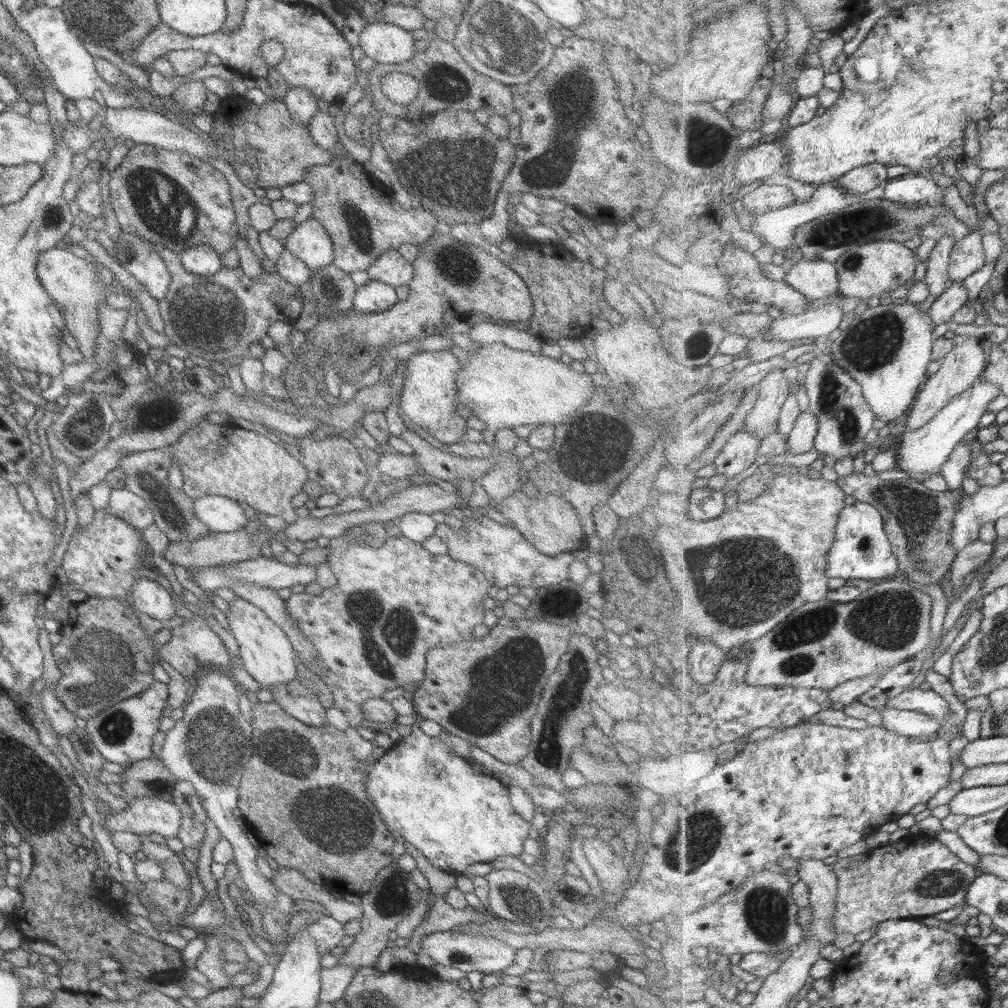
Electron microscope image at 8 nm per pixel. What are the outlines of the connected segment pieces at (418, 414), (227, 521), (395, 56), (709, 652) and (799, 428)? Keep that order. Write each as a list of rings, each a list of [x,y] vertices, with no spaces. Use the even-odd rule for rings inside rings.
[[[448,348],[431,352],[411,354],[403,360],[403,385],[397,407],[401,416],[414,428],[423,428],[442,444],[453,444],[465,437],[465,419],[456,411],[455,376],[459,371],[459,361]]]
[[[217,495],[202,496],[192,501],[195,518],[210,532],[233,532],[249,525],[241,506],[231,499]]]
[[[373,19],[365,21],[359,35],[358,46],[379,64],[401,64],[416,54],[410,31],[403,30],[391,23]]]
[[[712,640],[698,642],[689,656],[690,678],[697,683],[713,684],[722,669],[726,652]]]
[[[804,409],[797,419],[794,429],[788,435],[787,453],[791,455],[805,454],[815,446],[819,430],[819,419],[809,409]]]

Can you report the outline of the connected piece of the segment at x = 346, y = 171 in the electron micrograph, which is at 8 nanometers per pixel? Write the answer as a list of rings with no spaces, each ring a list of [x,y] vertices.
[[[350,154],[335,157],[329,163],[308,166],[302,181],[312,192],[310,218],[326,230],[332,242],[332,265],[345,274],[367,270],[386,250],[396,250],[401,244],[421,244],[434,234],[437,220],[426,208],[401,207],[399,211],[390,191]]]

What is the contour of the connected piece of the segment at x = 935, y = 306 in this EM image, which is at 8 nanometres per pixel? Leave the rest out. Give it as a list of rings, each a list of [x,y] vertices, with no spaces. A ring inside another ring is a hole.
[[[961,281],[951,282],[949,288],[930,307],[931,319],[935,325],[948,323],[953,326],[953,316],[965,305],[972,303],[969,290]]]

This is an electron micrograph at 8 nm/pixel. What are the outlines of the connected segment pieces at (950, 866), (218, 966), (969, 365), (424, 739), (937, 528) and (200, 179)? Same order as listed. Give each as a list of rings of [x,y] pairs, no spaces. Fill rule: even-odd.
[[[922,837],[885,844],[857,856],[839,859],[832,868],[839,879],[834,912],[837,935],[856,935],[885,921],[918,920],[951,910],[966,902],[967,889],[981,876],[975,866],[957,858],[943,842]]]
[[[212,935],[204,936],[205,948],[195,961],[195,970],[201,972],[214,989],[224,989],[229,977],[223,974],[222,966],[227,962],[221,953],[219,941]]]
[[[959,332],[955,338],[955,349],[947,357],[941,360],[941,369],[937,374],[928,377],[925,386],[915,398],[915,403],[905,417],[907,430],[919,430],[928,422],[931,422],[942,410],[951,404],[955,397],[961,397],[963,393],[971,391],[971,387],[982,378],[987,368],[987,354],[980,346],[983,340],[979,337],[969,337]]]
[[[412,723],[407,736],[402,736],[393,748],[385,750],[383,755],[367,769],[365,780],[367,780],[367,783],[365,783],[365,792],[367,792],[367,796],[371,798],[373,806],[377,808],[377,812],[379,812],[383,824],[387,826],[387,830],[389,830],[391,834],[399,834],[399,836],[401,836],[405,842],[409,842],[433,868],[437,868],[437,870],[441,870],[441,872],[460,875],[467,866],[471,866],[471,864],[477,862],[491,864],[493,862],[498,863],[498,860],[504,856],[517,857],[522,852],[523,842],[528,838],[528,828],[532,823],[525,822],[519,815],[514,813],[514,810],[509,804],[506,786],[497,779],[496,776],[489,776],[473,770],[466,758],[454,753],[438,736],[430,737],[425,735],[416,723]]]
[[[869,470],[853,472],[846,477],[839,477],[837,481],[856,501],[867,502],[881,511],[906,580],[919,585],[937,584],[944,591],[947,576],[958,555],[951,532],[954,530],[954,518],[960,509],[963,493],[959,490],[939,492],[927,488],[920,478],[876,474]]]
[[[145,144],[128,148],[121,162],[111,171],[108,181],[108,202],[122,232],[132,232],[139,238],[161,245],[174,253],[194,246],[209,246],[217,254],[227,252],[237,238],[235,213],[230,201],[226,178],[209,162],[188,155],[186,152],[163,150]]]

